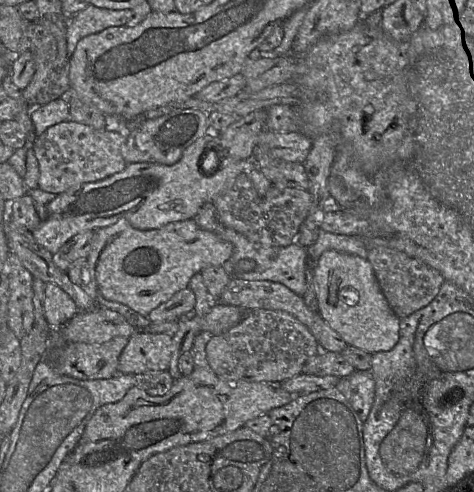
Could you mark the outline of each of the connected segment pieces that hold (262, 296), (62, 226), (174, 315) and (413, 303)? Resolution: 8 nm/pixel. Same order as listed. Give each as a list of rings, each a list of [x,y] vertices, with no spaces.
[[[231,278],[220,296],[219,302],[237,306],[244,310],[268,309],[286,312],[307,327],[317,340],[320,351],[340,353],[347,346],[342,338],[323,320],[316,309],[311,309],[306,305],[302,296],[281,283]]]
[[[208,134],[197,139],[184,150],[181,159],[171,166],[149,162],[128,164],[123,171],[108,178],[77,185],[57,195],[47,206],[47,219],[32,232],[36,242],[54,254],[77,234],[113,225],[121,218],[125,218],[138,230],[159,229],[172,222],[193,219],[205,203],[214,202],[226,188],[231,188],[239,174],[247,173],[250,167],[256,166],[251,160],[238,160],[222,153],[219,166],[214,171],[202,171],[200,167],[202,158],[207,159],[216,155],[216,150],[205,147],[209,139]]]
[[[187,287],[153,309],[147,318],[151,323],[180,320],[188,315],[193,315],[195,303],[195,295]]]
[[[387,247],[371,248],[368,249],[366,259],[372,265],[380,288],[391,309],[400,319],[428,305],[445,281],[439,271],[399,250]]]

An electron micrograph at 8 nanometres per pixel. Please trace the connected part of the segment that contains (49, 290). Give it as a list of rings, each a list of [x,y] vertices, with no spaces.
[[[45,283],[43,311],[51,328],[61,328],[64,323],[79,312],[73,299],[52,283]]]

